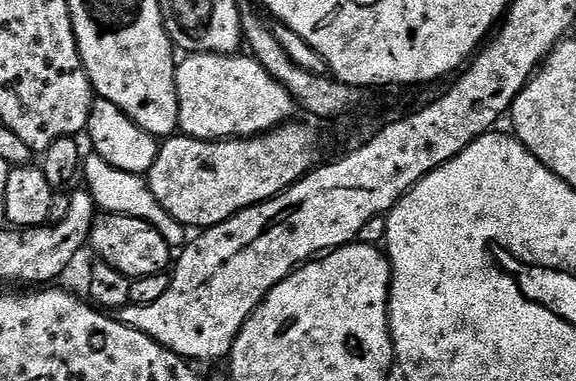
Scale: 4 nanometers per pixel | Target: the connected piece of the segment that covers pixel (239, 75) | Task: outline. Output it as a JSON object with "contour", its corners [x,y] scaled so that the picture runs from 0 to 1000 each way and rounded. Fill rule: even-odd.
{"contour":[[[335,136],[314,152],[306,171],[306,252],[311,341],[333,365],[422,365],[432,354],[457,354],[460,344],[505,315],[507,291],[516,289],[500,236],[476,213],[446,155],[420,139]]]}

